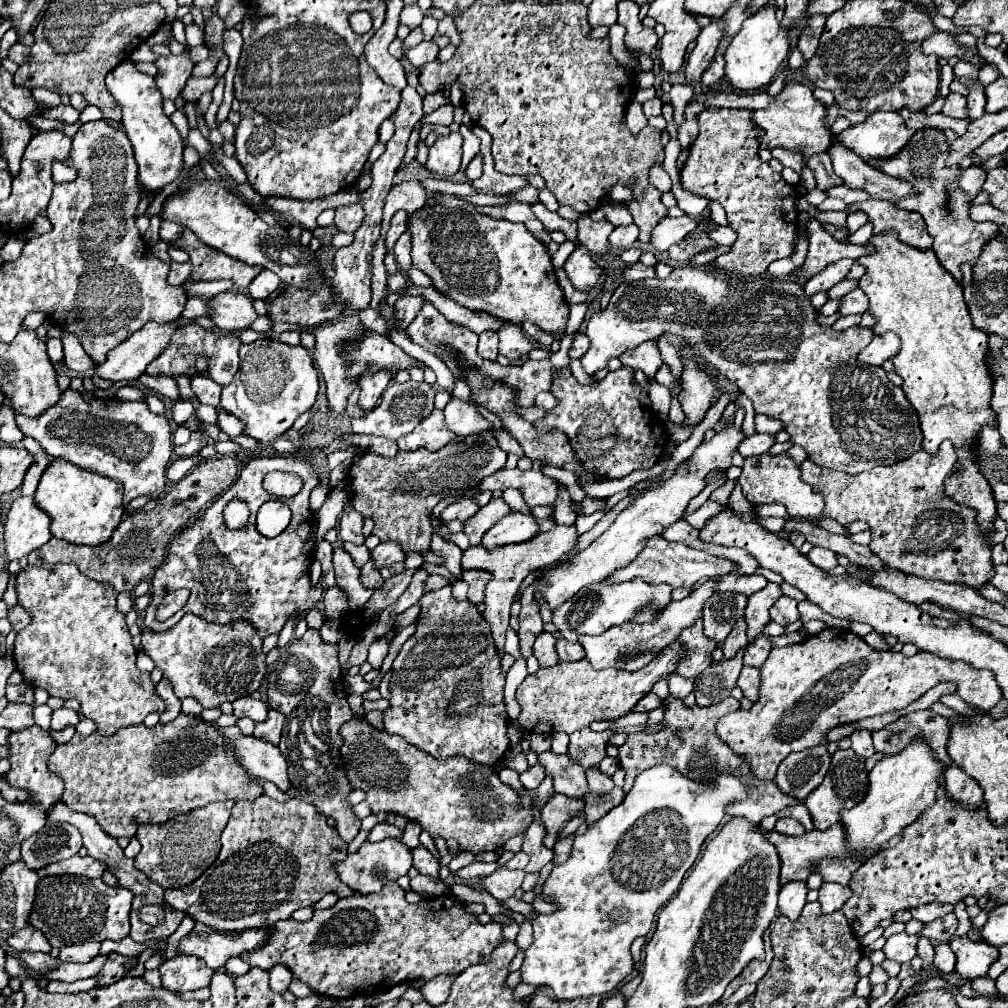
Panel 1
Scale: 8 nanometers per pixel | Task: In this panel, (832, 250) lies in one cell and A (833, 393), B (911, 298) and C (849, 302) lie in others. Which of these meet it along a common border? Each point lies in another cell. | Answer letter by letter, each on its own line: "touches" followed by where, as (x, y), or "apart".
A: touches (798, 277)
B: touches (868, 254)
C: apart

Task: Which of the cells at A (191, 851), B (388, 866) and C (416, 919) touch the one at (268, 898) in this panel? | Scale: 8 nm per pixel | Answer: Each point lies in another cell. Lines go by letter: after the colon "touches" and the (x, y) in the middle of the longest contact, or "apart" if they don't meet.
A: touches (213, 861)
B: touches (340, 878)
C: touches (280, 921)

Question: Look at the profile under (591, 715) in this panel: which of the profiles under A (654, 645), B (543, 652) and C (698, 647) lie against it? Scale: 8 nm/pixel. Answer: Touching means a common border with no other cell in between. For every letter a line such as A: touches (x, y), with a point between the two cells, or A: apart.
A: touches (628, 670)
B: touches (550, 666)
C: touches (683, 655)

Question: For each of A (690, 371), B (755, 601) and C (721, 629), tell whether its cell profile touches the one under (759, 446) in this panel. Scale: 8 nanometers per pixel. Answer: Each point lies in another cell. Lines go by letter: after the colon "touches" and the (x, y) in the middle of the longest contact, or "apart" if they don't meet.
A: apart
B: apart
C: apart

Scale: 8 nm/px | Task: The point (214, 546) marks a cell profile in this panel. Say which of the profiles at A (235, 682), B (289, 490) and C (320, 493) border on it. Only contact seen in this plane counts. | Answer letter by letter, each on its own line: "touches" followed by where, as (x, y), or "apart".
A: touches (209, 622)
B: touches (282, 471)
C: touches (309, 501)

